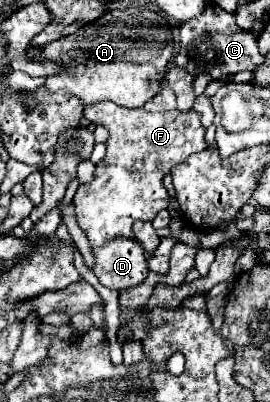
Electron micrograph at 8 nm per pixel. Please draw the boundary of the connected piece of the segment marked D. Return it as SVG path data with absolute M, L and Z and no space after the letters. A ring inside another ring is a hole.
M113 239L95 251L95 275L109 289L131 289L145 281L149 269L145 249L135 239Z

